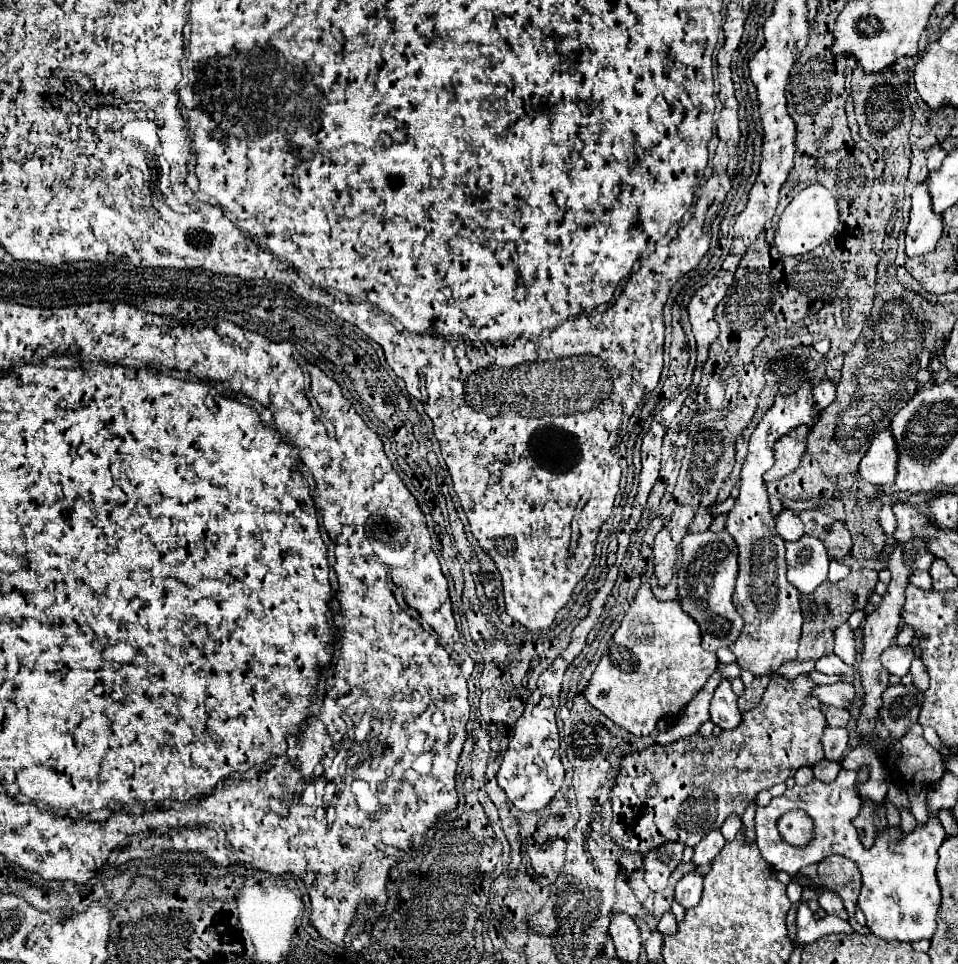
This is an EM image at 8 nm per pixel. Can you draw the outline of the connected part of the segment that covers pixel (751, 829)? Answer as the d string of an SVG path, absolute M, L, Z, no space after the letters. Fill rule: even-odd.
M756 800L752 801L750 805L746 808L745 813L742 815L742 827L744 828L744 833L746 840L752 842L756 838L754 817L757 809Z

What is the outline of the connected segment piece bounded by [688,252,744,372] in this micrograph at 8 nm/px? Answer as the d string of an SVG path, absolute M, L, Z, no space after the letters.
M730 252L728 258L724 260L722 270L716 274L716 278L712 282L708 282L704 288L696 290L696 294L692 296L692 300L688 304L690 324L692 324L692 332L694 332L696 346L698 346L698 366L696 366L698 372L702 372L702 364L708 360L710 344L720 334L718 322L714 320L716 306L720 304L728 286L732 284L734 272L740 266L742 258L744 258L744 252L740 252L740 254Z

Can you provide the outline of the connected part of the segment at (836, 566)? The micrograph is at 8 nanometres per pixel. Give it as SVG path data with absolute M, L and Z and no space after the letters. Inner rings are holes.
M832 562L832 564L830 564L830 572L828 572L828 580L830 580L830 582L838 582L838 580L846 578L848 574L850 574L848 566L844 566L842 562Z

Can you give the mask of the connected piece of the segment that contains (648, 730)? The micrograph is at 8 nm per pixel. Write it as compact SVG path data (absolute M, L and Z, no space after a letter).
M642 584L620 628L608 642L608 652L600 658L594 676L584 690L584 696L596 710L600 710L614 724L618 724L620 728L628 730L638 738L646 738L656 730L658 720L678 716L680 710L702 690L702 686L716 672L716 668L718 658L716 654L706 652L702 648L702 632L698 630L694 618L690 618L682 610L678 600L662 602L652 594L650 584Z

